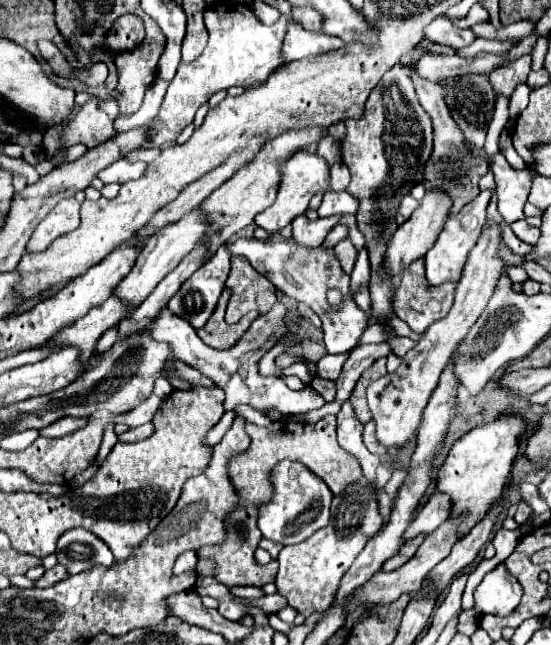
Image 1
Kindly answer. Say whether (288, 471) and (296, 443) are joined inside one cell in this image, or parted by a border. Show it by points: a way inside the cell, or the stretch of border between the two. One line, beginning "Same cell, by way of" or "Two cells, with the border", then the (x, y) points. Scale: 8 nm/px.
Two cells, with the border (264, 503), (270, 500), (274, 492), (274, 487), (269, 482), (271, 470), (275, 464), (284, 459), (301, 462), (311, 472), (322, 478), (326, 485)

